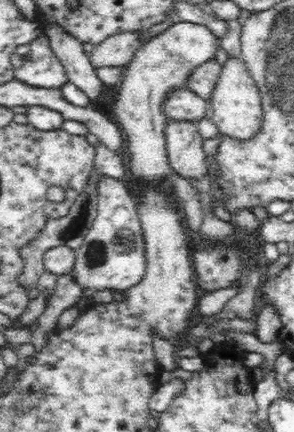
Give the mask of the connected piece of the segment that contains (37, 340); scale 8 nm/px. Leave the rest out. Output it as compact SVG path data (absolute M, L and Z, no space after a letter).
M71 273L58 276L53 287L54 293L48 296L43 315L36 319L35 326L33 327L32 344L35 349L44 347L43 335L47 331L55 331L55 323L57 323L59 315L67 309L77 308L77 303L83 298L84 291L73 280Z

